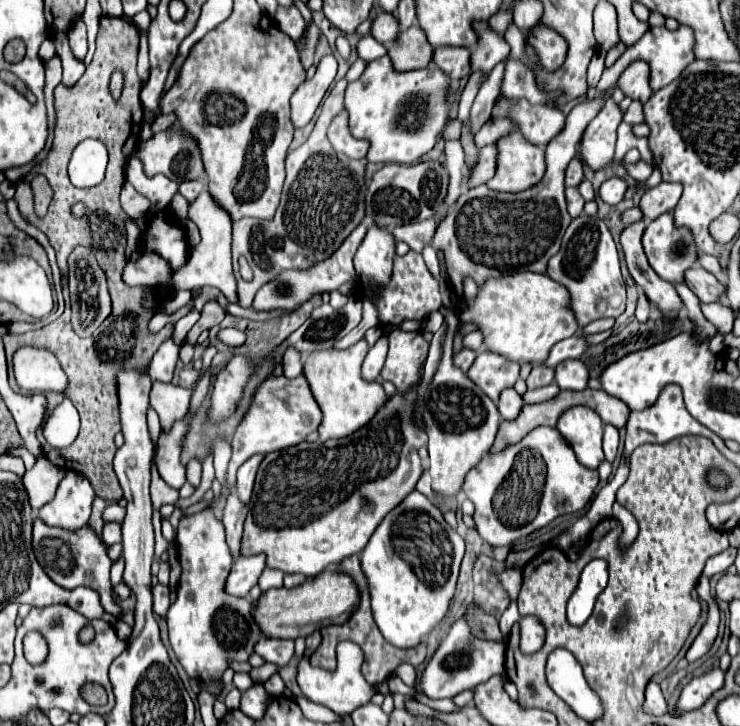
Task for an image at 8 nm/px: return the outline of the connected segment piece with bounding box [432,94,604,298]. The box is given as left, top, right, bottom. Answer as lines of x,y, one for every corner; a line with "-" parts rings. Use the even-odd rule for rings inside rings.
598,94
594,100
586,100
572,108
566,116
564,130
546,146
546,174
530,190
504,194
494,192
486,186
470,188
464,192
452,206
450,214
438,226
432,246
436,252
444,254
446,274
456,298
462,298
462,284
466,278
472,278
478,288
488,278
502,278
518,272
546,272
548,260
560,250
562,236
572,222
566,210
564,196
564,176
566,164
576,156
578,142
590,120
600,112
604,104
604,94

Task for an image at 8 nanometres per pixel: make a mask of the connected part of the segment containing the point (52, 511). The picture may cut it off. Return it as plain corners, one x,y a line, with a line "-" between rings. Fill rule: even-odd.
68,470
56,490
54,500
50,500
40,508
38,518
50,526
78,530
90,518
94,496
96,494
90,482
86,480
86,476
82,476
80,472

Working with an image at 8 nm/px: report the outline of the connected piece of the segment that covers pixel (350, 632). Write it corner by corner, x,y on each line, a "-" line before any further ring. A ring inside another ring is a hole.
354,554
354,556
348,556
340,568
342,572
348,572
356,584
358,584
358,590
360,590
360,608
358,612
342,626
326,626
322,628
322,644
320,648
314,652
314,656
310,658
310,664
314,666
320,666
320,668
326,668
326,670
334,670
334,646
338,646
338,642
342,640
352,640
354,644
358,644
364,652
364,668
366,668
366,682
370,682
372,686
384,682
400,664
412,664
412,666
420,666
426,658
426,644
420,644
418,648
410,648
410,650
402,650
402,648
394,648
392,644
384,642
384,638
380,636
378,632
378,626
374,624
374,618
372,618
372,612
370,612
370,592
368,592
368,582
366,582
366,576
362,572
362,566
360,566
360,556

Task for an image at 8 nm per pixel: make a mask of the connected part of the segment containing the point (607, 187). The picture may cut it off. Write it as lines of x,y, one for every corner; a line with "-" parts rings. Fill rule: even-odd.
612,176
610,180
606,180
602,186
600,186
600,198
608,204
618,204
624,200
624,194
628,190
628,182
624,178
616,178

